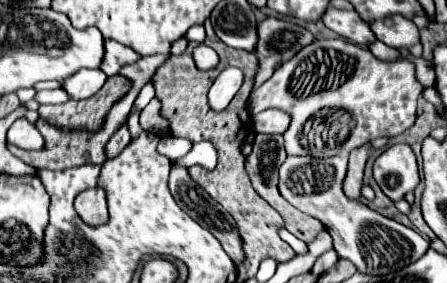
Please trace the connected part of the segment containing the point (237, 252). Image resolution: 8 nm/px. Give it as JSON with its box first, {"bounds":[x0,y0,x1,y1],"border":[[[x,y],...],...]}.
{"bounds":[215,230,245,264],"border":[[[215,230],[215,236],[221,242],[221,246],[225,248],[225,252],[231,256],[231,260],[235,264],[245,262],[245,252],[243,252],[241,236],[239,234],[225,234],[225,232],[229,232],[229,230]]]}

